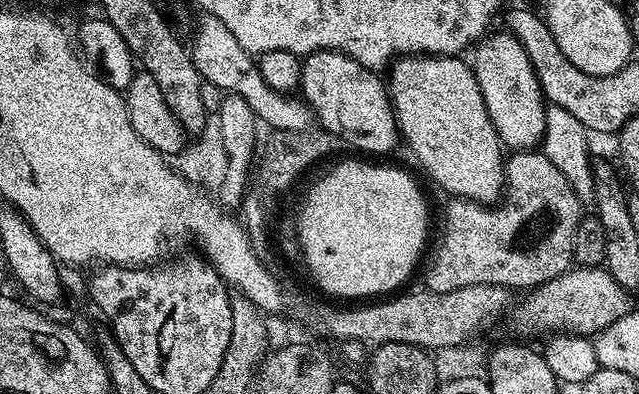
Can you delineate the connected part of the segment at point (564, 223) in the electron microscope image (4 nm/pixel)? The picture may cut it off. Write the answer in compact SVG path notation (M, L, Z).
M540 150L513 151L505 164L506 184L499 205L477 203L474 199L450 198L445 207L445 224L437 244L427 255L424 286L435 293L467 289L467 285L499 285L532 289L568 271L573 263L575 229L583 218L583 204L563 173Z

